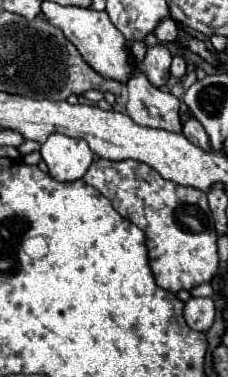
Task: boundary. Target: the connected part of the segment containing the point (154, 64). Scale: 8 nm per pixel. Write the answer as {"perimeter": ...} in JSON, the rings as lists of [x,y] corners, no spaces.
{"perimeter":[[[163,45],[149,47],[145,59],[141,61],[141,71],[155,87],[163,87],[167,83],[169,67],[171,67],[171,53]]]}

